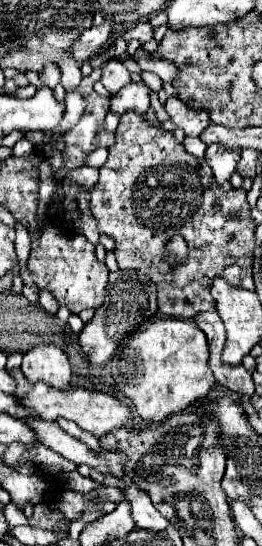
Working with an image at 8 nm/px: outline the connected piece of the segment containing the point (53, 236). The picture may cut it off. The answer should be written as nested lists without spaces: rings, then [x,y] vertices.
[[[47,220],[41,236],[33,240],[33,250],[27,268],[31,270],[33,280],[39,284],[39,288],[53,292],[57,302],[61,306],[67,306],[73,314],[79,314],[87,308],[99,308],[103,304],[109,270],[105,264],[97,262],[95,248],[85,236],[69,232],[67,238],[59,224]]]

